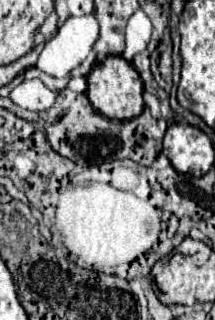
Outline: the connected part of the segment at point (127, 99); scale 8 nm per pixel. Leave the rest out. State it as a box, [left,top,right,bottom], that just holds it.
[87,56,143,120]

